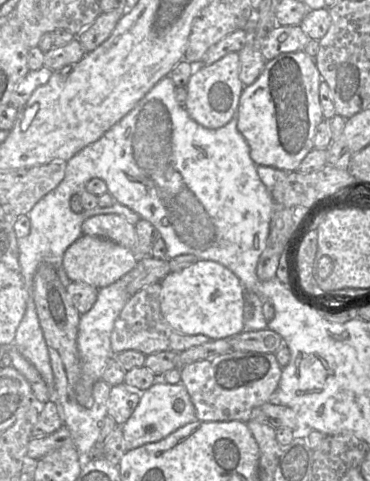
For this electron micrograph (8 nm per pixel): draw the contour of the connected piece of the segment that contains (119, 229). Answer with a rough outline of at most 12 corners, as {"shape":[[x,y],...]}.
{"shape":[[117,214],[88,218],[82,234],[111,240],[129,250],[135,226]]}

